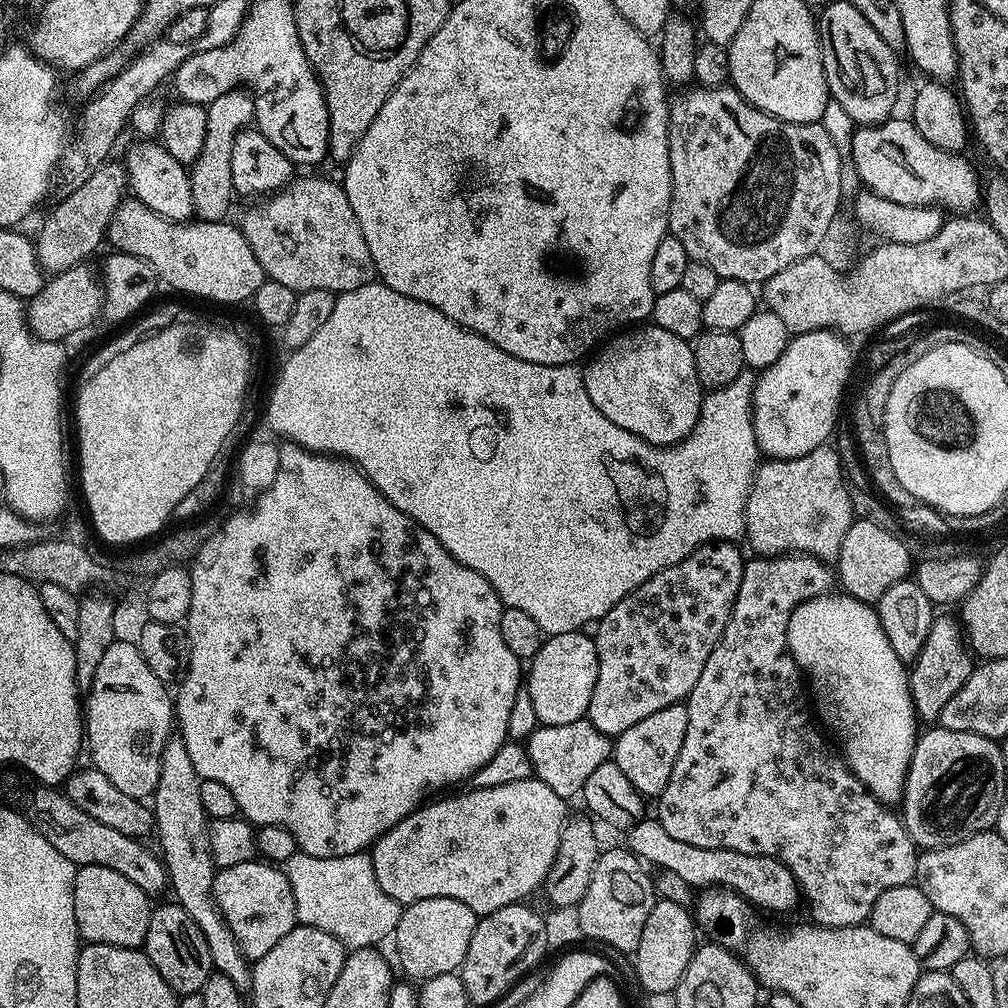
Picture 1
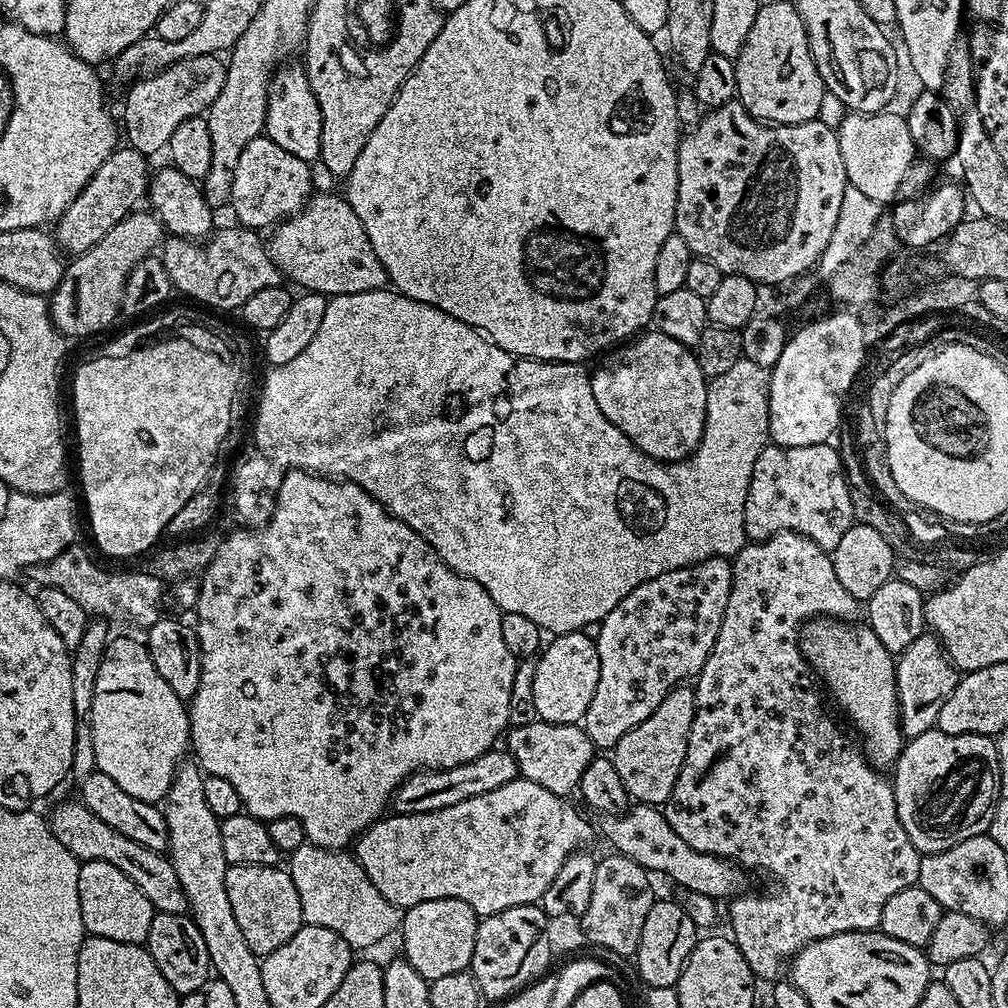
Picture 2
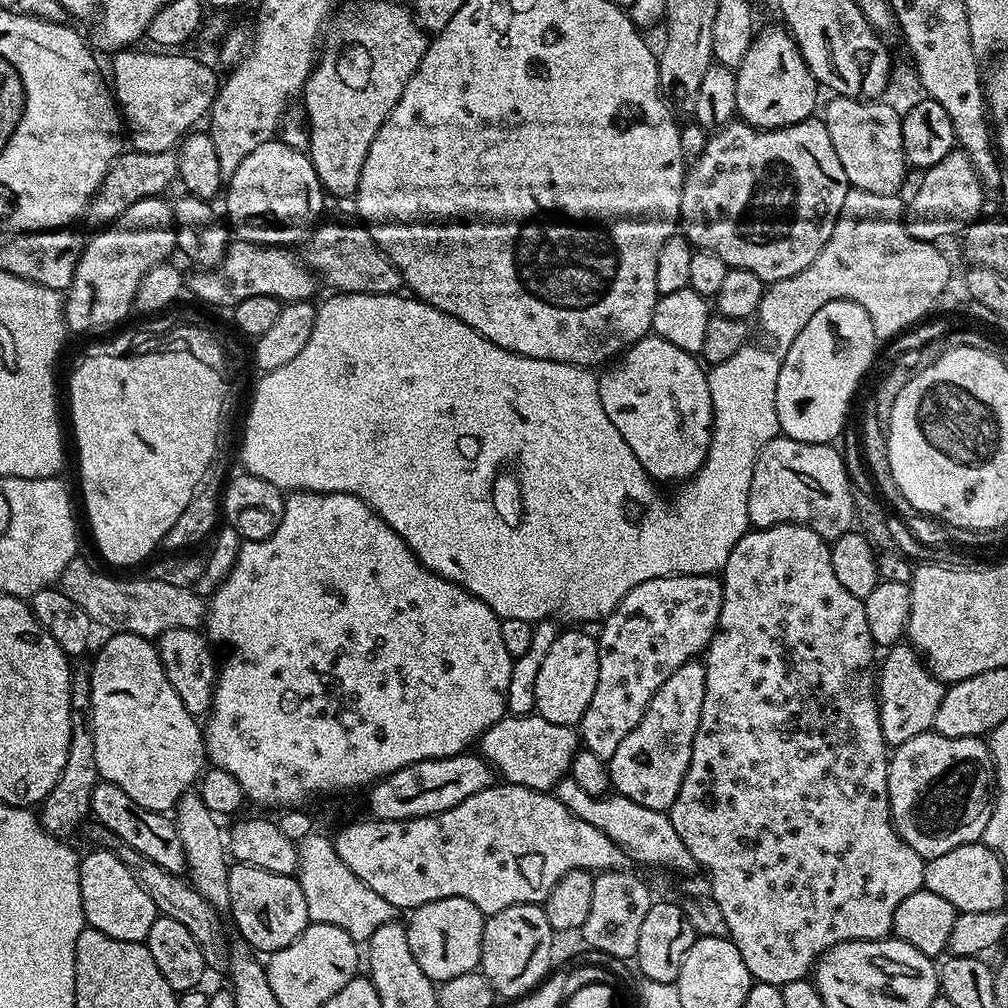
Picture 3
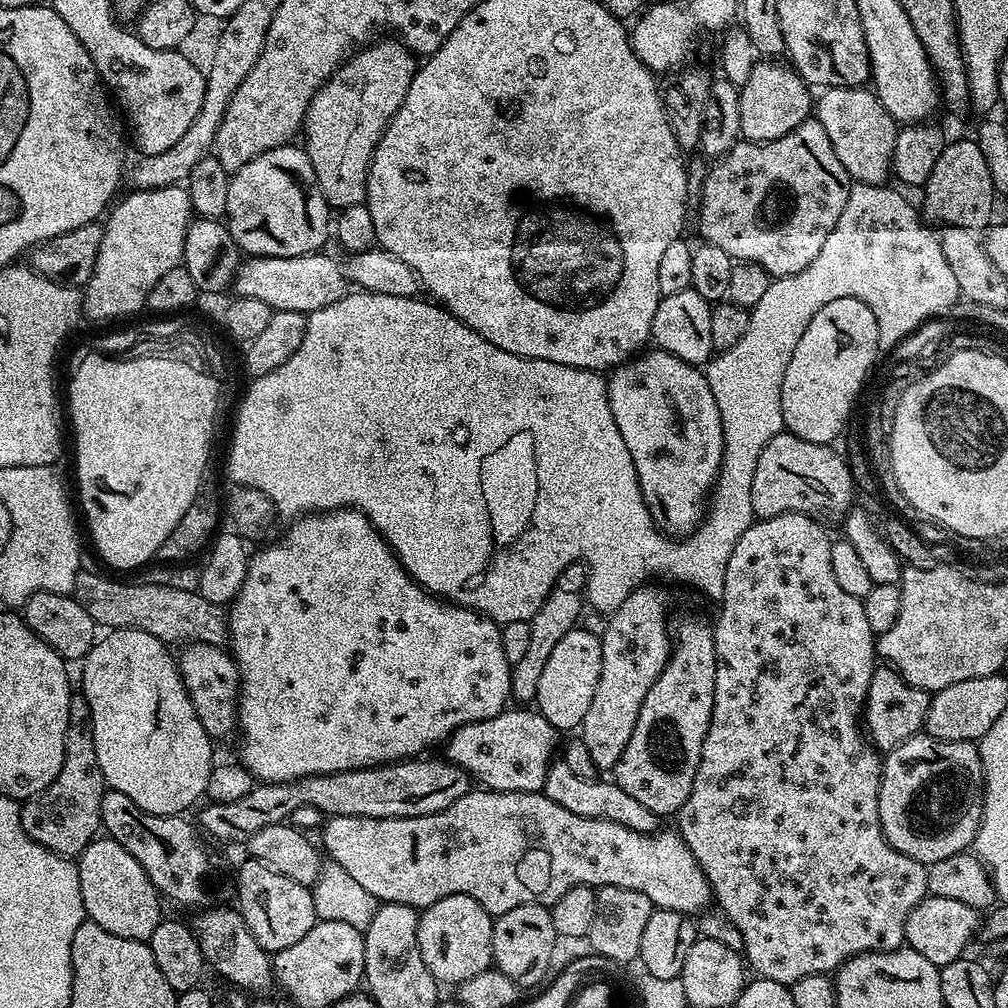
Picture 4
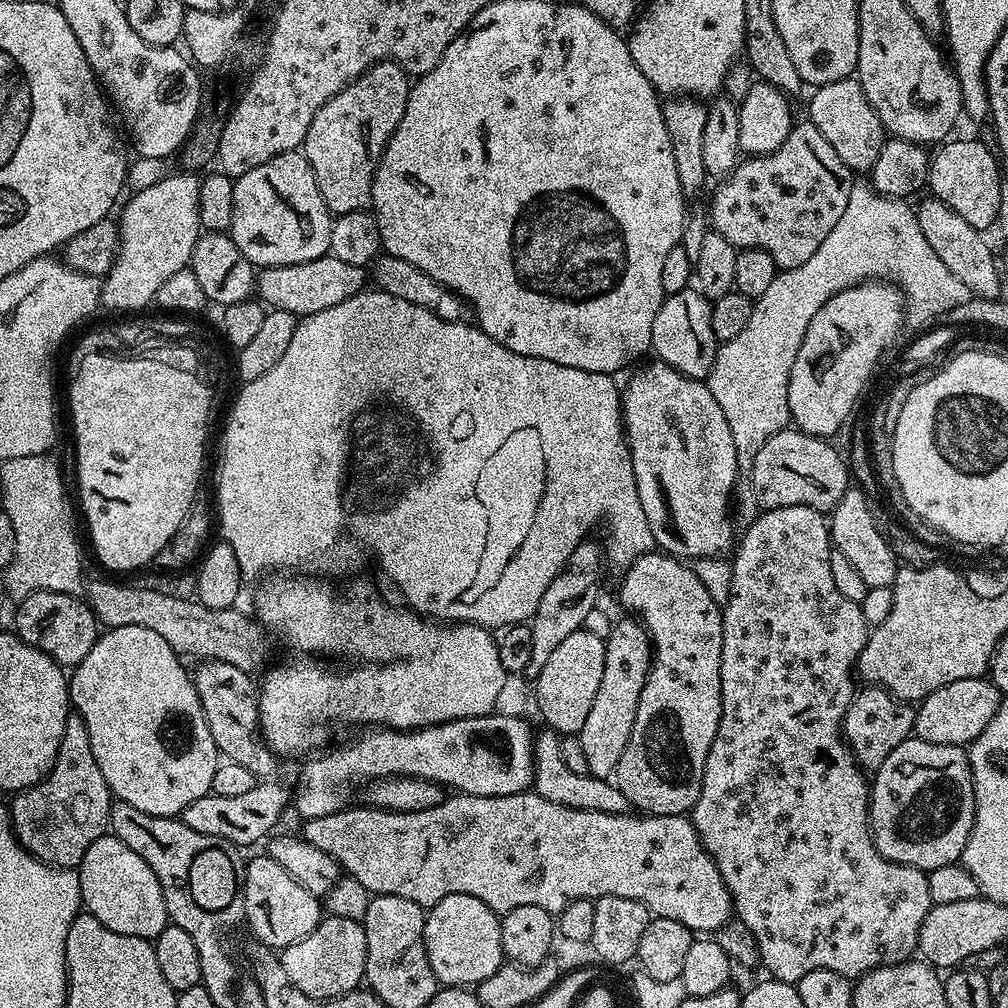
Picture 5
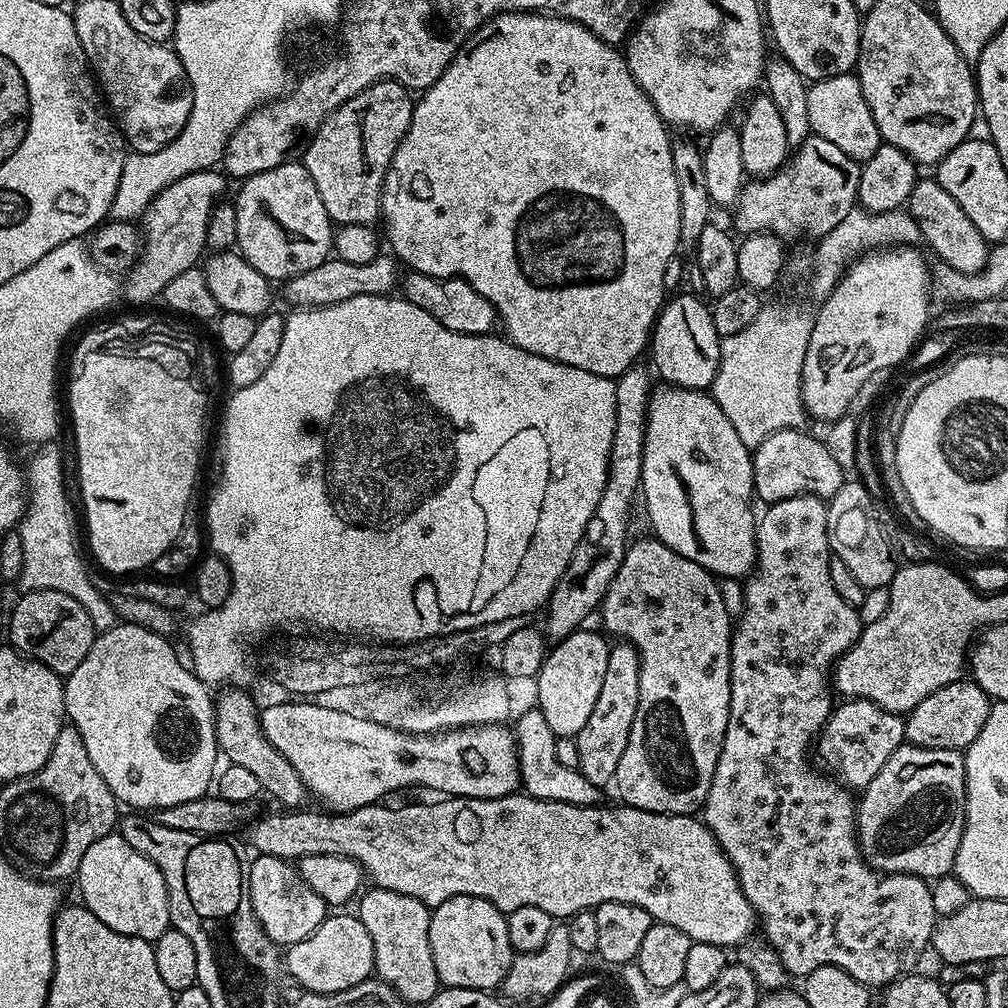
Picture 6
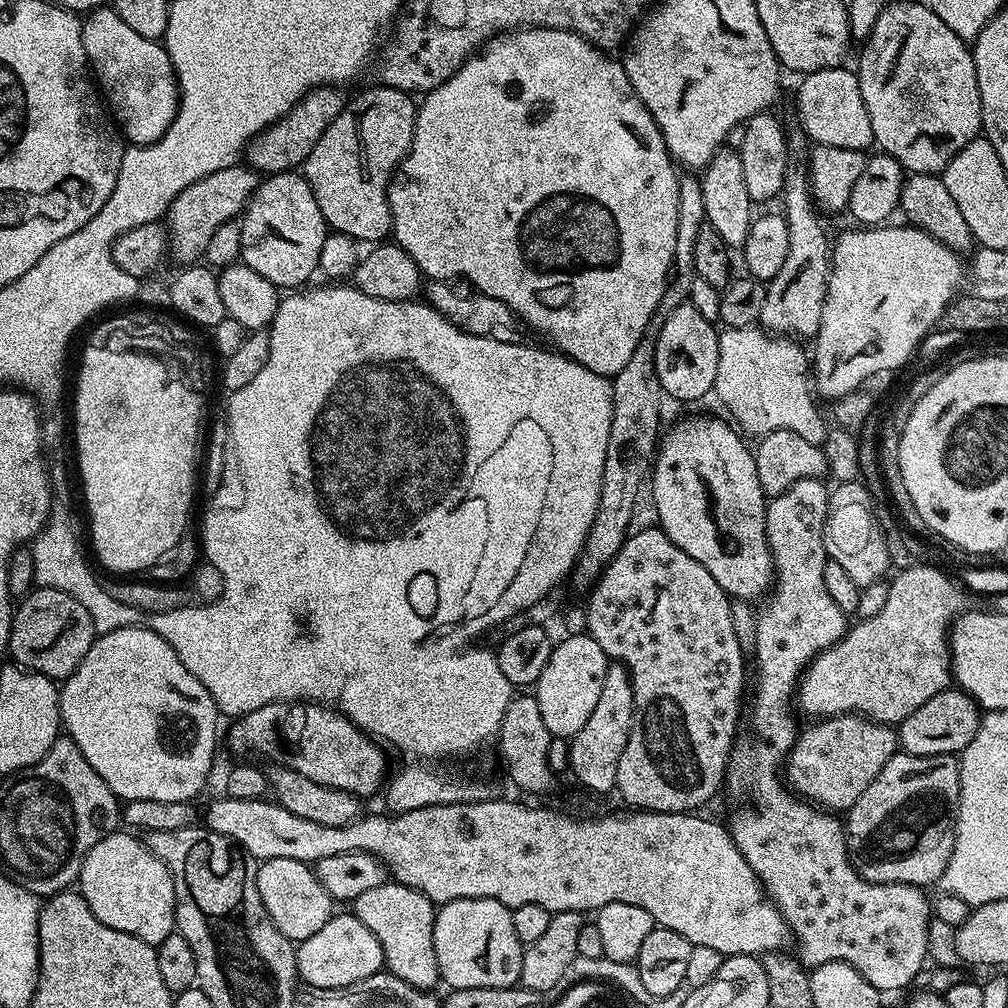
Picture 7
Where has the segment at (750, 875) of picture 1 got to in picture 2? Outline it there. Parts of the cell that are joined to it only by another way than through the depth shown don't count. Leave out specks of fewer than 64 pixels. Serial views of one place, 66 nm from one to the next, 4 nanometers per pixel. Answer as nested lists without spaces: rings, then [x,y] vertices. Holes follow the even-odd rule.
[[[633,803],[627,812],[621,812],[619,816],[601,815],[599,821],[599,835],[601,832],[616,847],[613,849],[619,855],[638,862],[638,866],[649,873],[661,872],[662,875],[669,876],[673,885],[706,894],[717,902],[739,897],[745,891],[743,888],[747,886],[749,876],[745,869],[732,860],[724,860],[721,856],[694,850],[694,846],[686,846],[686,842],[682,842],[682,838],[674,834],[674,826],[666,822],[659,807]]]

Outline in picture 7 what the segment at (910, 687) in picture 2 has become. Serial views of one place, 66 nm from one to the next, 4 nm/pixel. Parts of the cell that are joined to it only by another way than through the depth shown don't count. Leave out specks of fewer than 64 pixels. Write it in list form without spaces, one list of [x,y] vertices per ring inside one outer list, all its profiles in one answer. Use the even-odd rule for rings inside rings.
[[[850,715],[850,716],[830,716],[827,718],[817,719],[808,729],[801,731],[797,735],[794,746],[788,752],[788,759],[786,761],[786,783],[795,792],[797,796],[833,813],[844,814],[849,808],[854,806],[854,802],[858,802],[858,798],[862,798],[862,794],[866,791],[866,786],[870,786],[870,782],[874,782],[874,778],[878,778],[878,770],[882,770],[882,766],[886,766],[886,762],[890,762],[890,758],[895,756],[898,751],[898,732],[893,725],[879,724],[876,720],[867,720],[864,716]]]

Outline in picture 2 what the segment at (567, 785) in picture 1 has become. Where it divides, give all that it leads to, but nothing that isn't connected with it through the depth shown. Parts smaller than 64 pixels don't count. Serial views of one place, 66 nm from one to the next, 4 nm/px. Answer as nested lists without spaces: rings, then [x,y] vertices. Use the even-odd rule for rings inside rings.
[[[537,719],[533,724],[512,728],[507,733],[506,749],[523,779],[546,786],[550,794],[568,798],[579,789],[583,771],[594,755],[594,746],[580,724],[551,724]]]

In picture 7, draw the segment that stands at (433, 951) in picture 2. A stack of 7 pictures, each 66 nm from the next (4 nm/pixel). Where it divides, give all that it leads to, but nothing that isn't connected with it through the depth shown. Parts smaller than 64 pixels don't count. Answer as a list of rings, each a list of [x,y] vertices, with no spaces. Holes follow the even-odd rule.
[[[461,898],[436,908],[434,922],[434,954],[438,958],[440,979],[449,989],[510,988],[520,984],[520,971],[525,945],[514,934],[512,909],[490,898]]]

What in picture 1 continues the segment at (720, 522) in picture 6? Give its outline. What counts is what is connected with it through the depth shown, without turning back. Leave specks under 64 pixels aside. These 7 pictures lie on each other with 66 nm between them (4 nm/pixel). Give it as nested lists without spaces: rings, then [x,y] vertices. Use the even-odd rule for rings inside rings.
[[[655,326],[644,328],[641,332],[636,332],[632,337],[624,336],[621,340],[616,340],[592,365],[589,366],[588,372],[584,376],[584,385],[588,387],[590,398],[594,402],[594,406],[606,418],[610,418],[610,422],[614,422],[618,426],[622,426],[628,432],[634,433],[635,436],[640,436],[646,443],[655,444],[657,446],[671,446],[678,444],[680,441],[688,437],[694,430],[694,426],[700,417],[700,405],[702,403],[702,385],[698,374],[696,373],[696,363],[694,362],[694,354],[692,353],[692,344],[687,340],[678,338],[674,334],[670,334],[666,330]]]

